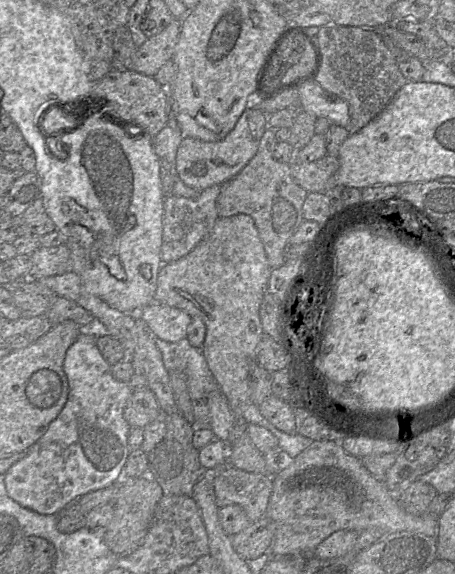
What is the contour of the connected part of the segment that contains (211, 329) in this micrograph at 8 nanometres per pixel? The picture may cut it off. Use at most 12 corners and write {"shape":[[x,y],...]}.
{"shape":[[219,217],[162,265],[155,303],[206,325],[234,415],[229,463],[268,474],[247,432],[272,268],[252,217]]}

